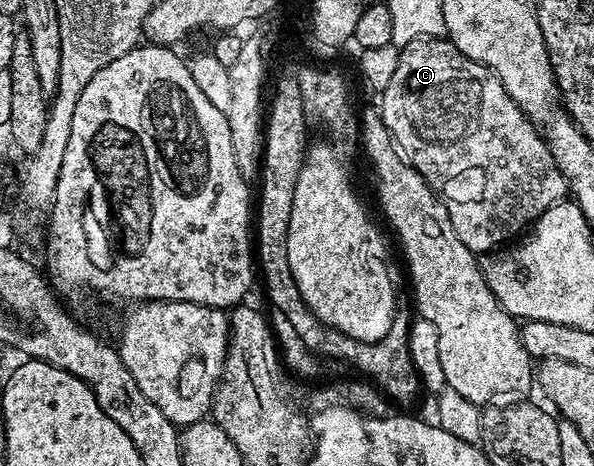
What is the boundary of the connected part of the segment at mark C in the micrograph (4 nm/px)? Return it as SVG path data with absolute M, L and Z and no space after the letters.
M443 37L419 38L418 41L403 47L398 60L398 68L394 71L394 77L390 79L390 84L384 89L379 102L378 109L382 120L396 141L400 153L404 155L408 165L413 166L428 181L435 194L444 201L446 212L450 212L450 220L454 224L454 232L458 232L458 240L462 240L462 244L466 244L466 248L470 248L473 254L483 256L503 247L509 240L517 237L515 234L519 230L527 231L536 219L542 216L542 212L546 212L546 208L565 201L566 195L569 193L568 182L564 179L564 173L558 168L548 143L544 141L544 137L540 135L536 125L524 115L520 105L511 98L504 85L501 84L500 77L488 67L462 56L462 52L458 52L458 48L453 42L449 42Z

